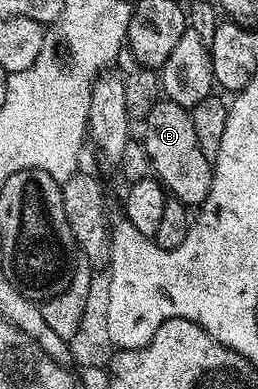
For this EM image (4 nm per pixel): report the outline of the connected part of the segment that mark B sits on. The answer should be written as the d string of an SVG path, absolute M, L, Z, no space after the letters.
M160 99L146 115L142 126L142 144L148 156L149 166L162 185L173 198L181 200L188 207L201 206L211 189L213 162L200 152L189 110L170 100Z

